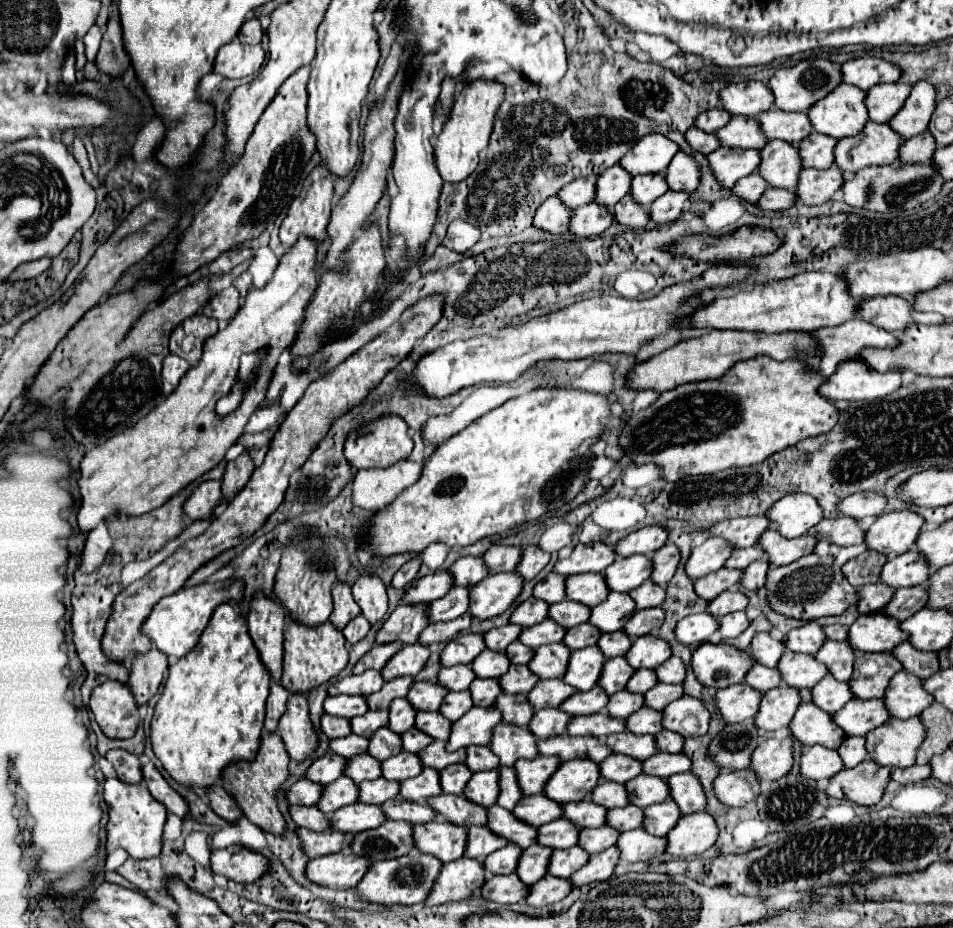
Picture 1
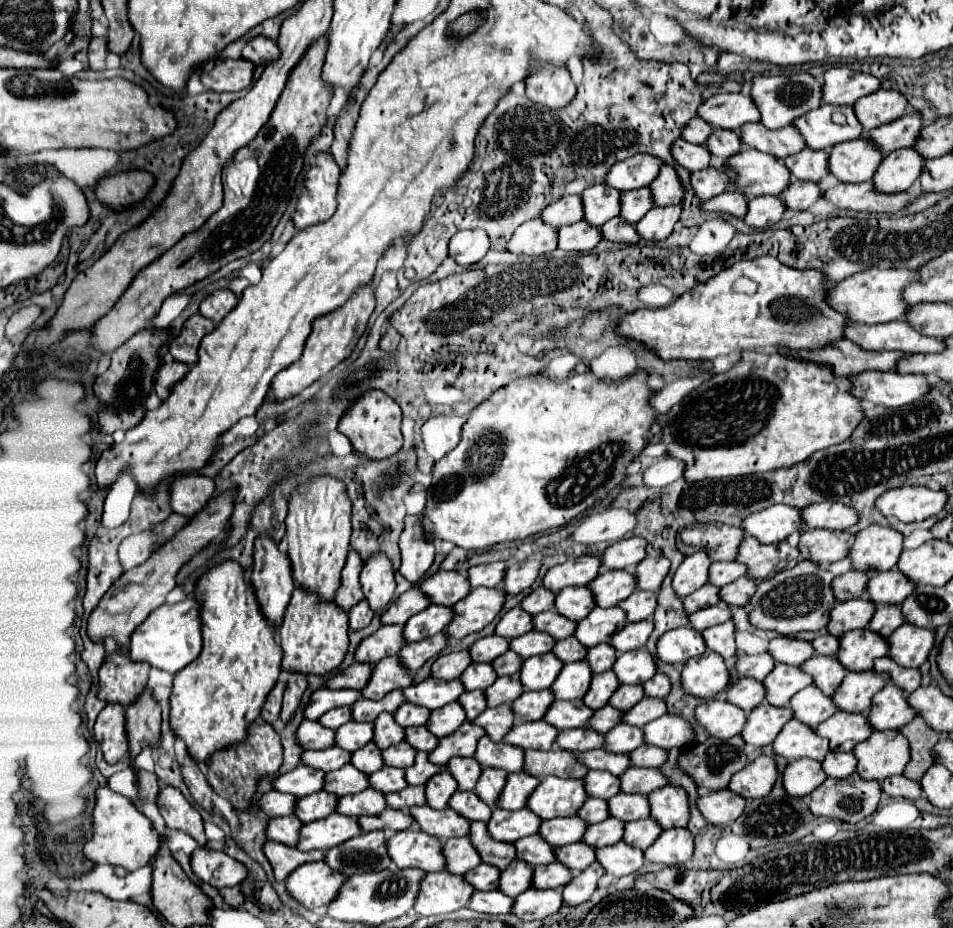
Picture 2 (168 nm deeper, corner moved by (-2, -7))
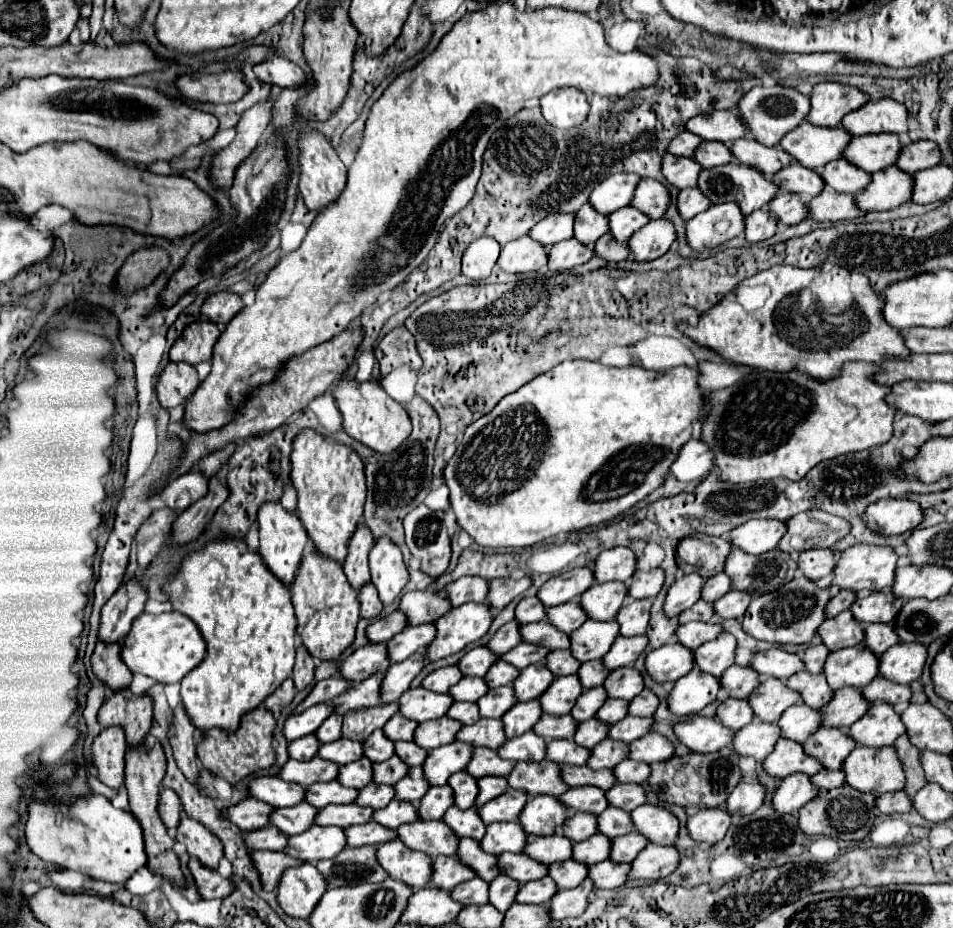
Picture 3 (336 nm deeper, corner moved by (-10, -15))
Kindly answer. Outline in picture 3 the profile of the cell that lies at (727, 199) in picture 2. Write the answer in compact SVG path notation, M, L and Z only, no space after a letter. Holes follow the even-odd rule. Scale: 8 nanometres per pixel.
M735 203L711 205L685 223L687 243L693 251L711 251L743 233L743 215Z

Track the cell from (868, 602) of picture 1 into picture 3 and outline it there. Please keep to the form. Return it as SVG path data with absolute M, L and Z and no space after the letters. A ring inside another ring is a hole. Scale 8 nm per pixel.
M843 611L837 617L825 619L817 631L823 639L823 645L829 651L839 651L843 647L855 647L863 641L863 627L851 619L851 611Z

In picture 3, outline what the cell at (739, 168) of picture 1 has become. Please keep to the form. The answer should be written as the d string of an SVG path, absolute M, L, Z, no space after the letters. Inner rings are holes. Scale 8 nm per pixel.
M693 187L693 189L683 189L683 191L679 191L679 195L677 195L677 211L679 211L679 215L681 215L681 219L691 219L695 213L701 213L703 209L707 209L711 203L709 203L709 199L697 189L697 187Z

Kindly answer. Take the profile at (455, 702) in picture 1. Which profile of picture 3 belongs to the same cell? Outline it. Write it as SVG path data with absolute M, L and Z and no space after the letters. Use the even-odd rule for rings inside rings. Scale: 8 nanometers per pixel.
M435 719L431 723L419 723L413 735L413 741L423 749L435 749L441 745L447 745L455 741L455 731L459 731L461 723L455 723L453 719Z

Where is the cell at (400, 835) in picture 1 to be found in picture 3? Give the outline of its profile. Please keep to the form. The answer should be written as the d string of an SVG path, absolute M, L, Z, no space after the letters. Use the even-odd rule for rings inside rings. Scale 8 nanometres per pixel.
M345 847L335 859L319 861L317 871L327 881L327 887L381 883L387 873L375 863L375 847Z

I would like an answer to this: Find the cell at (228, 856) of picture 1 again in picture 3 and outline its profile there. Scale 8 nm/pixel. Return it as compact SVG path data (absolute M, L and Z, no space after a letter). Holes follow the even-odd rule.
M197 859L187 863L201 899L223 899L231 893L231 879L223 879L217 871L207 871Z

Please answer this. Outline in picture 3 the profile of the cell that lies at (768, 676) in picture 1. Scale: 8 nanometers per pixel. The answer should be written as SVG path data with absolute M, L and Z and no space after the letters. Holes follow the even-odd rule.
M725 699L715 709L715 717L727 729L733 729L733 731L737 731L737 729L741 729L753 721L751 707L747 707L747 701L743 701L743 699Z

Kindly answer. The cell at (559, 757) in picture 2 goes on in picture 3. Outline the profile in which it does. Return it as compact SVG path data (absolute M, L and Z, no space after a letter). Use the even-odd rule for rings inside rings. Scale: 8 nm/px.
M519 761L515 769L509 773L507 783L511 789L525 791L527 797L535 795L553 795L559 797L569 787L559 783L559 765L543 761Z

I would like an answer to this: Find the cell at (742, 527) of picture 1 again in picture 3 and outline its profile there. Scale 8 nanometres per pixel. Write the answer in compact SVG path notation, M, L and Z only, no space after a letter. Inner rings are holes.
M697 535L682 539L676 551L677 563L683 573L699 573L703 579L709 579L723 571L731 545L723 537Z

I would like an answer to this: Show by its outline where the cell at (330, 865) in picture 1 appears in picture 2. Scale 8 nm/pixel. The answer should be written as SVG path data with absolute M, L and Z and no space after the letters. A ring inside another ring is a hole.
M325 861L305 863L287 877L287 891L309 909L327 909L345 883L345 875L327 867Z

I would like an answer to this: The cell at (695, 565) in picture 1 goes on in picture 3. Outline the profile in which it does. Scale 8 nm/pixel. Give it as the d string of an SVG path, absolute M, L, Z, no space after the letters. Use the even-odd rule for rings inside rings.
M683 575L679 581L675 581L665 595L663 613L667 617L677 617L685 609L689 609L695 601L699 601L699 589L703 587L705 579L699 579L699 575Z

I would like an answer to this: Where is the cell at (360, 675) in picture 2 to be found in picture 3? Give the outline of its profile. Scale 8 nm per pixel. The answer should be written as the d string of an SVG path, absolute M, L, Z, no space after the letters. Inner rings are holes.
M331 677L331 679L323 679L323 681L317 681L315 687L311 689L311 693L293 709L291 715L299 715L303 713L305 709L309 709L311 705L317 705L317 703L329 703L331 699L335 699L339 693L343 693L347 687L351 687L353 683L347 683L345 679L341 677Z

